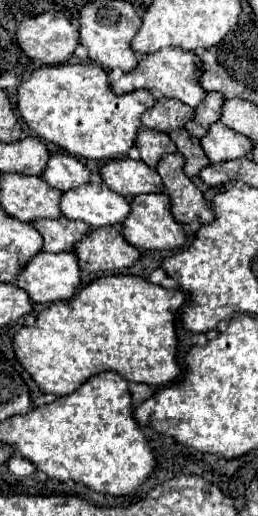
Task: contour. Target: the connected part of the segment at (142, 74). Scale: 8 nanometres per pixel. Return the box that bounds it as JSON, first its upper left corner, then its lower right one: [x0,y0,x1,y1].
[112,48,206,108]

